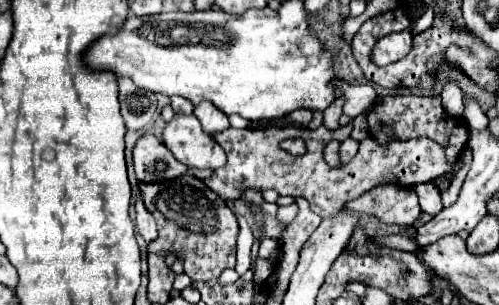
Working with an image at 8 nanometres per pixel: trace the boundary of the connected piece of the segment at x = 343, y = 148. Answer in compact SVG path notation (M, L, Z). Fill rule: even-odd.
M346 138L340 142L340 162L342 164L348 164L354 156L356 156L356 150L358 150L358 142L352 140L352 138Z

